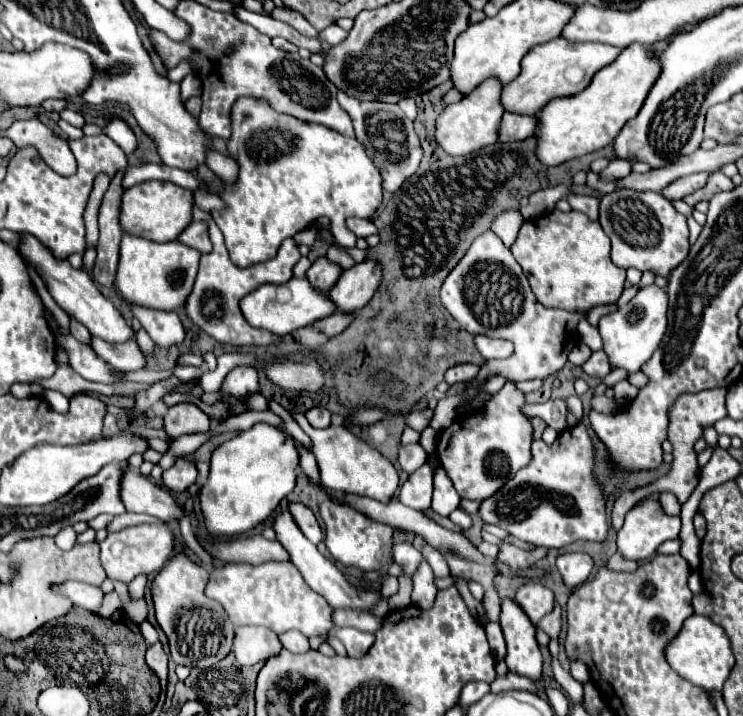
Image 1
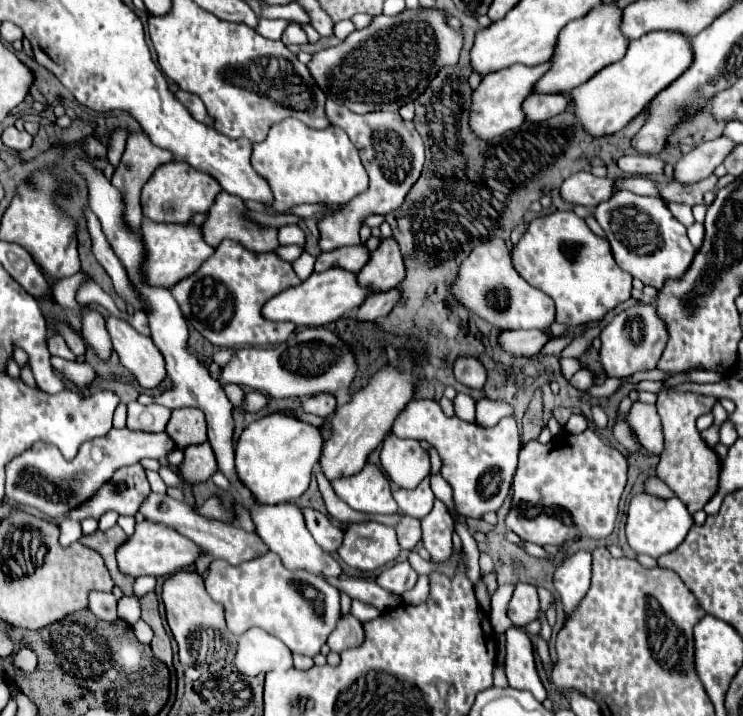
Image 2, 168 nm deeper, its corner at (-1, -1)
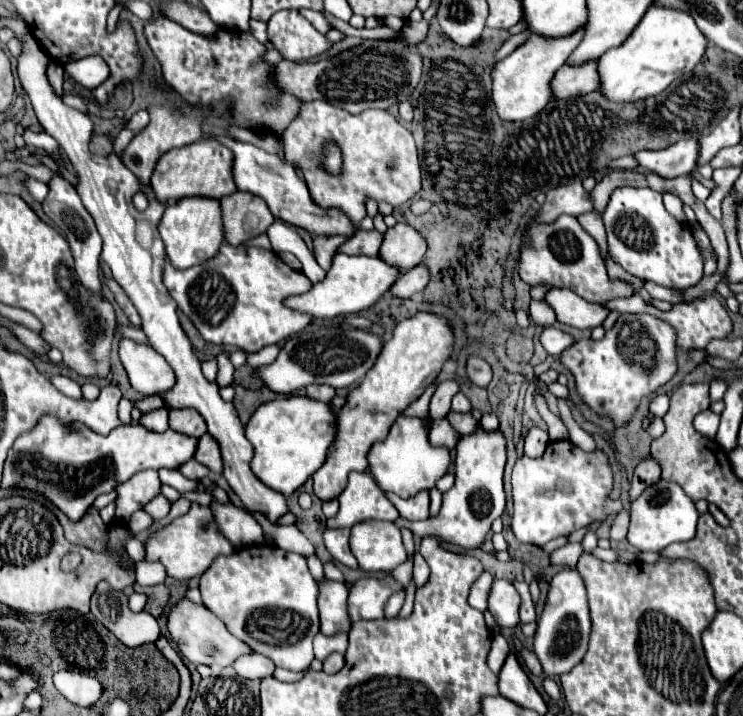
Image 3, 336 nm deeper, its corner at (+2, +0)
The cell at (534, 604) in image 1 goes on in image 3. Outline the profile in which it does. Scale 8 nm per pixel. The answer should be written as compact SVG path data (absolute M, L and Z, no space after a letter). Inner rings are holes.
M495 580L489 592L489 612L495 616L497 626L515 628L519 624L521 596L507 580Z

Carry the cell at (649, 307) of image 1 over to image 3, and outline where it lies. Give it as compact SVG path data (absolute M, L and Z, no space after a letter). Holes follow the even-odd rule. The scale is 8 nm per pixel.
M621 314L603 340L579 340L561 356L573 372L583 400L599 414L607 414L617 426L627 424L639 400L671 380L677 370L673 328L649 314Z

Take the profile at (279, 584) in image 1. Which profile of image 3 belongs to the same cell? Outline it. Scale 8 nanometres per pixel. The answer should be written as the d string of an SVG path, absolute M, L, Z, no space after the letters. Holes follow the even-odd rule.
M251 546L235 550L229 556L219 556L209 570L201 576L201 598L203 604L217 612L221 620L225 620L229 632L249 644L251 650L263 652L265 656L273 658L279 668L289 670L305 670L313 662L313 638L319 632L319 586L309 572L307 560L301 554L281 550L277 546Z

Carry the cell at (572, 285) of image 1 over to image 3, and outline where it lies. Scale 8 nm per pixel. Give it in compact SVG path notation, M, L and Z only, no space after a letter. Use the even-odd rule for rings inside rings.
M559 216L555 222L529 226L529 234L521 246L519 276L529 286L541 284L547 288L571 288L581 298L595 304L605 304L613 298L629 298L635 294L627 280L609 278L597 242L581 228L573 216Z

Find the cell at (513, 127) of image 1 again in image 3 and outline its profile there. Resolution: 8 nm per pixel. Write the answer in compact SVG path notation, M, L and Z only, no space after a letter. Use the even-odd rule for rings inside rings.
M597 62L583 64L581 68L571 68L565 64L551 80L553 100L585 96L593 90L597 90Z

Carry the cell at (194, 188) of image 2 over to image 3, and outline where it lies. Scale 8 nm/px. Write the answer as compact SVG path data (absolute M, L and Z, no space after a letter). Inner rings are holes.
M199 140L185 148L175 148L173 152L161 156L161 160L157 162L151 176L151 190L155 192L155 198L165 206L167 200L181 200L189 196L219 200L221 196L235 192L231 158L231 152L227 148L221 148L221 144L213 144L213 140Z

